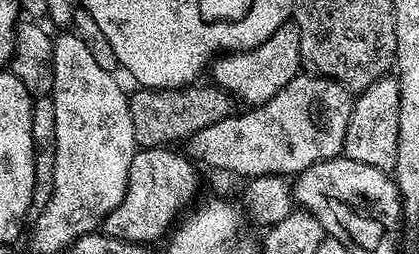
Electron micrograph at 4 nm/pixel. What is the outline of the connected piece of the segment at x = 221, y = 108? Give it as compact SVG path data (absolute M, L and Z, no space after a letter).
M207 84L179 86L177 90L152 90L141 88L129 95L132 125L135 140L139 147L173 147L174 142L185 143L188 138L207 128L210 124L232 117L236 113L236 102L231 95L219 86Z

